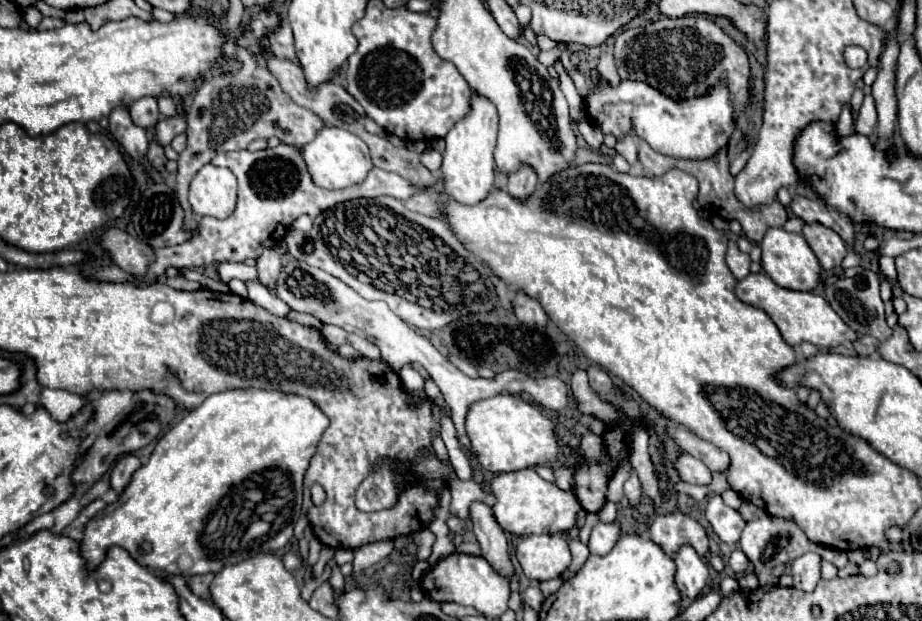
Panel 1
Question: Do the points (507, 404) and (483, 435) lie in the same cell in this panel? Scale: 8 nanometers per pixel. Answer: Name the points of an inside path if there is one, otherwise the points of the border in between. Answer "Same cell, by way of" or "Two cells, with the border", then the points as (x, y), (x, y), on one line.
Same cell, by way of (513, 419), (490, 429)

